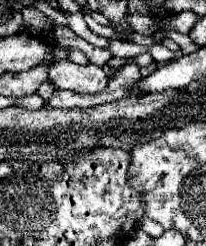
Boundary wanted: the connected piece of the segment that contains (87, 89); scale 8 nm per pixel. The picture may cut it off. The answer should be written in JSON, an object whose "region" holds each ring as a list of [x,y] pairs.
{"region":[[[54,61],[48,69],[56,89],[72,89],[78,93],[100,93],[108,85],[106,73],[96,65],[76,65],[72,61]]]}

